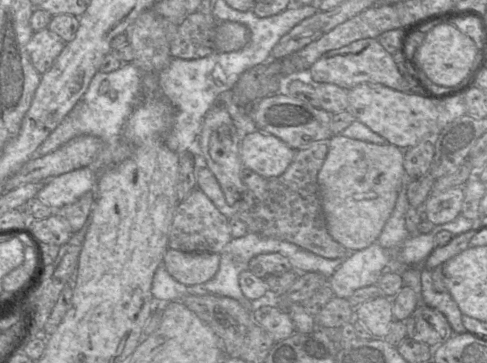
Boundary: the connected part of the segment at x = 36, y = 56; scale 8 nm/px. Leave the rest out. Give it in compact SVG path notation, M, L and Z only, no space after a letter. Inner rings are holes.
M47 27L34 32L27 44L27 50L35 69L40 74L49 70L64 45L65 42Z

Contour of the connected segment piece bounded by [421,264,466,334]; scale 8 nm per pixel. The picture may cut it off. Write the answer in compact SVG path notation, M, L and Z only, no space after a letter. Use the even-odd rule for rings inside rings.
M421 264L421 287L422 302L444 315L450 324L454 334L465 333L465 327L462 324L462 314L458 305L450 295L443 274L439 270L439 264L436 271L422 269Z

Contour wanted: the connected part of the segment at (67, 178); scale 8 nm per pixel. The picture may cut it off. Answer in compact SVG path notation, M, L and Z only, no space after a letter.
M87 166L39 182L45 182L45 185L36 197L53 209L60 209L95 189L95 172L92 166Z

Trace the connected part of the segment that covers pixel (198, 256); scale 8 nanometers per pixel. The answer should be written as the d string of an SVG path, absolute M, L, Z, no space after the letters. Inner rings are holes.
M168 248L163 264L168 273L184 285L202 284L214 277L219 269L220 254L183 252Z

